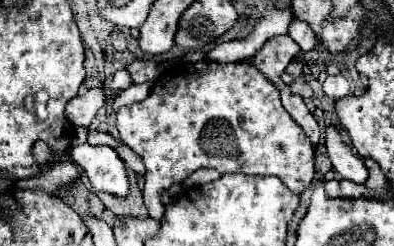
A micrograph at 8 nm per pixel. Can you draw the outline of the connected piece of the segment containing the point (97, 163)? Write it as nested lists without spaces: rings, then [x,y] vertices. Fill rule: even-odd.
[[[80,144],[72,148],[72,160],[84,168],[94,190],[108,192],[114,196],[128,194],[126,168],[124,162],[114,152],[114,148]]]

